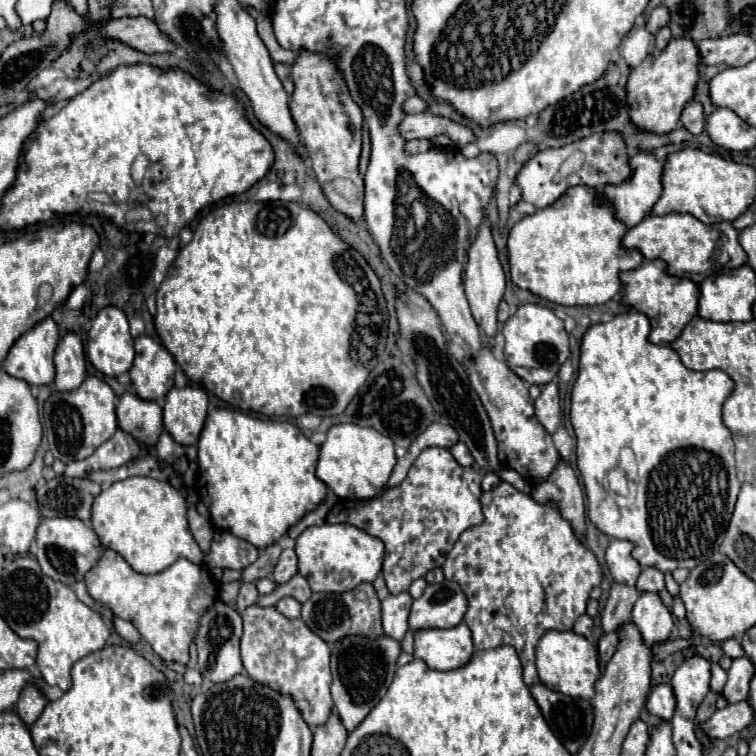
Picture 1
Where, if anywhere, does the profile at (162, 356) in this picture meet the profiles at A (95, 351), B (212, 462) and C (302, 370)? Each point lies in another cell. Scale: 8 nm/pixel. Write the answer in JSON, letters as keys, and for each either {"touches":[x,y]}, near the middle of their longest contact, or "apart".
{"A":{"touches":[134,355]},"B":"apart","C":{"touches":[168,351]}}

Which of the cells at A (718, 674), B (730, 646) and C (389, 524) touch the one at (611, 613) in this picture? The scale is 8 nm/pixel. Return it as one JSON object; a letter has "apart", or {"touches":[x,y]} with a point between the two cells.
{"A":"apart","B":"apart","C":"apart"}

